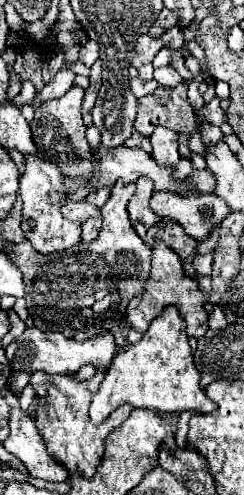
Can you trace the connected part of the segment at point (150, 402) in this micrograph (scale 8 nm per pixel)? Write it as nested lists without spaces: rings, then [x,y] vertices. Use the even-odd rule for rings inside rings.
[[[166,306],[160,316],[156,316],[138,344],[124,346],[112,360],[100,390],[92,398],[90,420],[94,424],[104,422],[116,408],[128,404],[132,408],[148,408],[154,412],[200,412],[210,414],[216,404],[206,398],[200,388],[200,372],[194,366],[192,350],[186,336],[184,318],[176,306]]]

